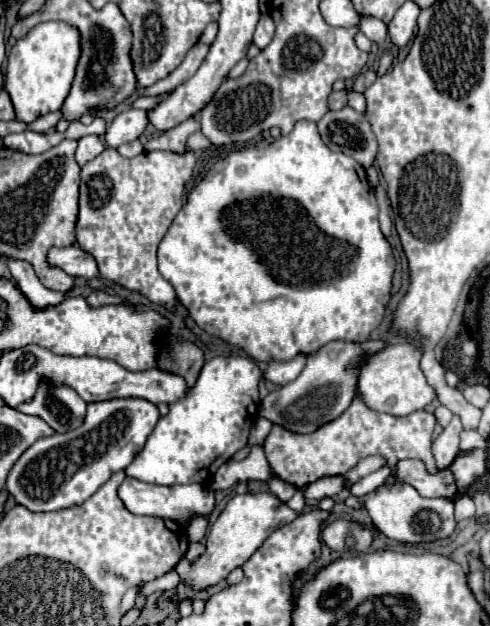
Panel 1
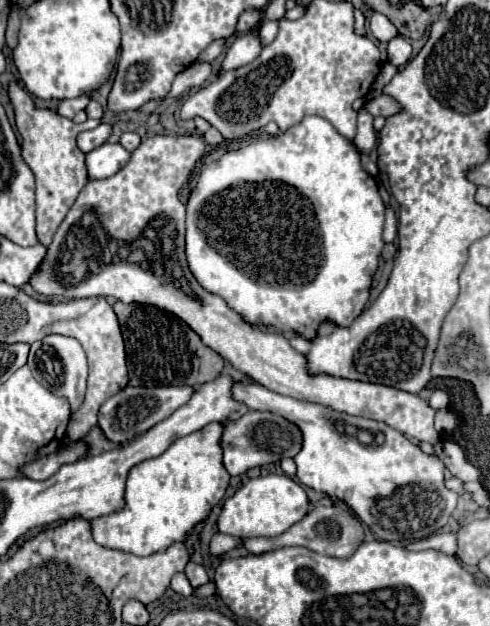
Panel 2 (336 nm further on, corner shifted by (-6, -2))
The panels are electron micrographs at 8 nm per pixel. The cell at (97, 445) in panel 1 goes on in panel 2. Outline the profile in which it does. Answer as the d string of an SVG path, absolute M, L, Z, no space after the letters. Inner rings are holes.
M126 387L118 395L110 397L98 413L98 425L104 431L104 435L114 443L124 443L134 439L136 435L148 431L168 415L172 415L178 407L182 407L190 397L194 389L192 387Z

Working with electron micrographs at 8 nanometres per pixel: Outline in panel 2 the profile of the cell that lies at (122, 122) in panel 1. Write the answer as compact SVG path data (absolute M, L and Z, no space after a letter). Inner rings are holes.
M104 143L86 155L88 179L106 179L118 173L130 161L130 151L120 143Z

